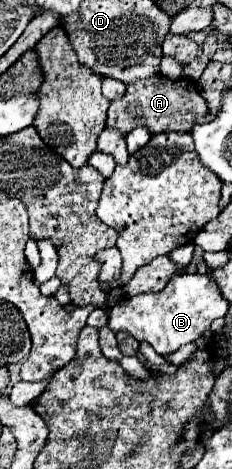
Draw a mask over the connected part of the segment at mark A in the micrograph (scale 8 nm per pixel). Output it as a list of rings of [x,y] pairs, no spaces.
[[[154,76],[146,82],[128,84],[126,94],[120,100],[114,100],[108,108],[108,130],[118,130],[122,136],[132,132],[136,126],[144,126],[150,134],[162,132],[190,132],[204,116],[208,114],[206,100],[202,98],[198,84],[188,78],[170,80],[166,76]]]

